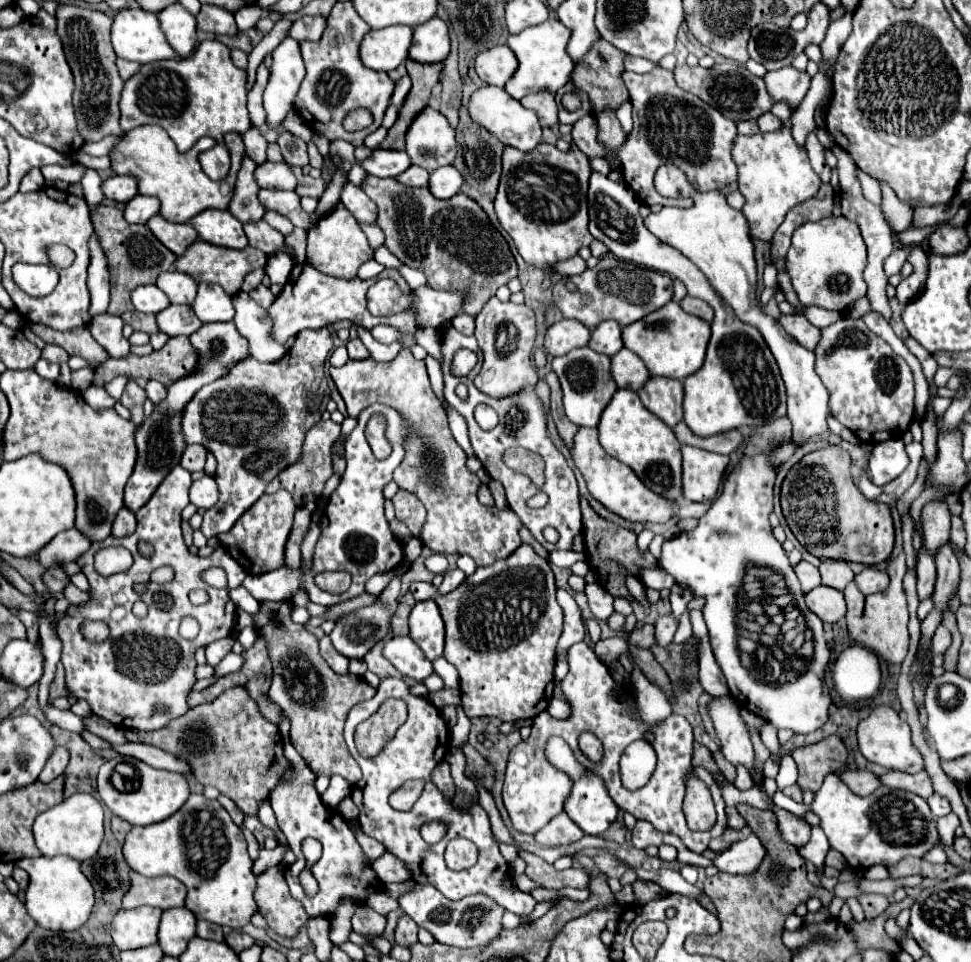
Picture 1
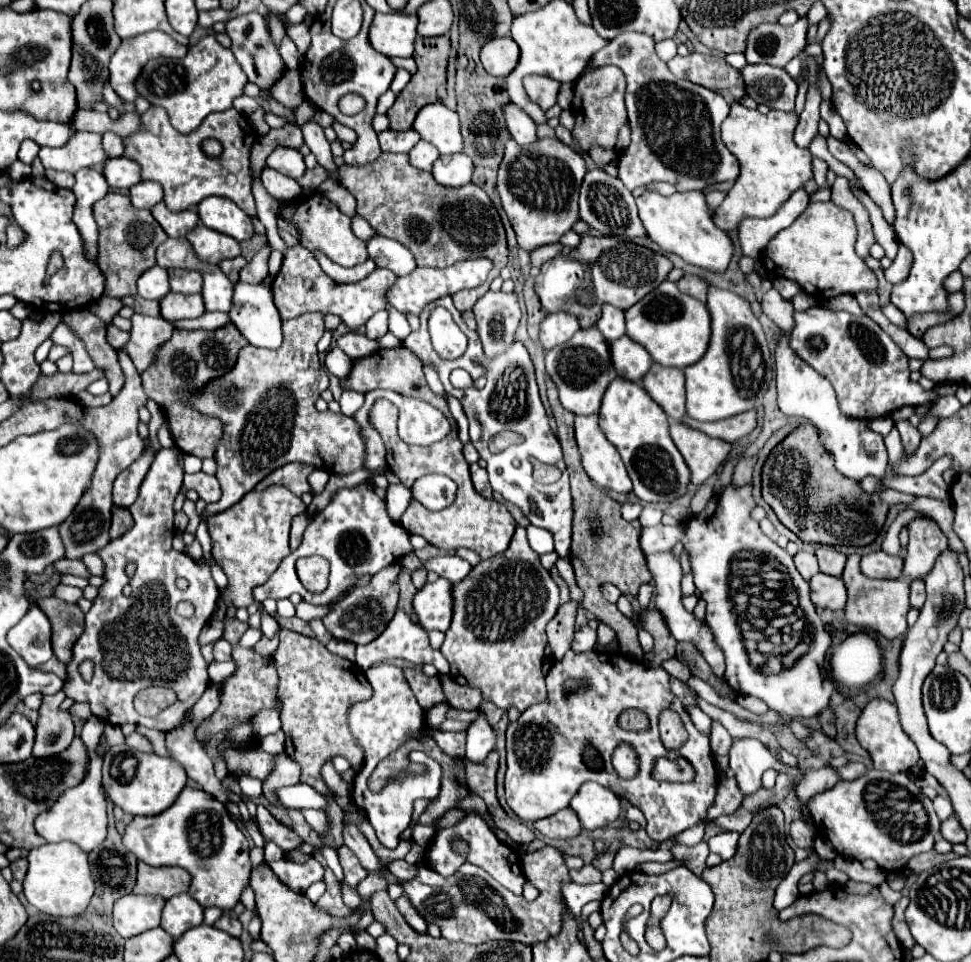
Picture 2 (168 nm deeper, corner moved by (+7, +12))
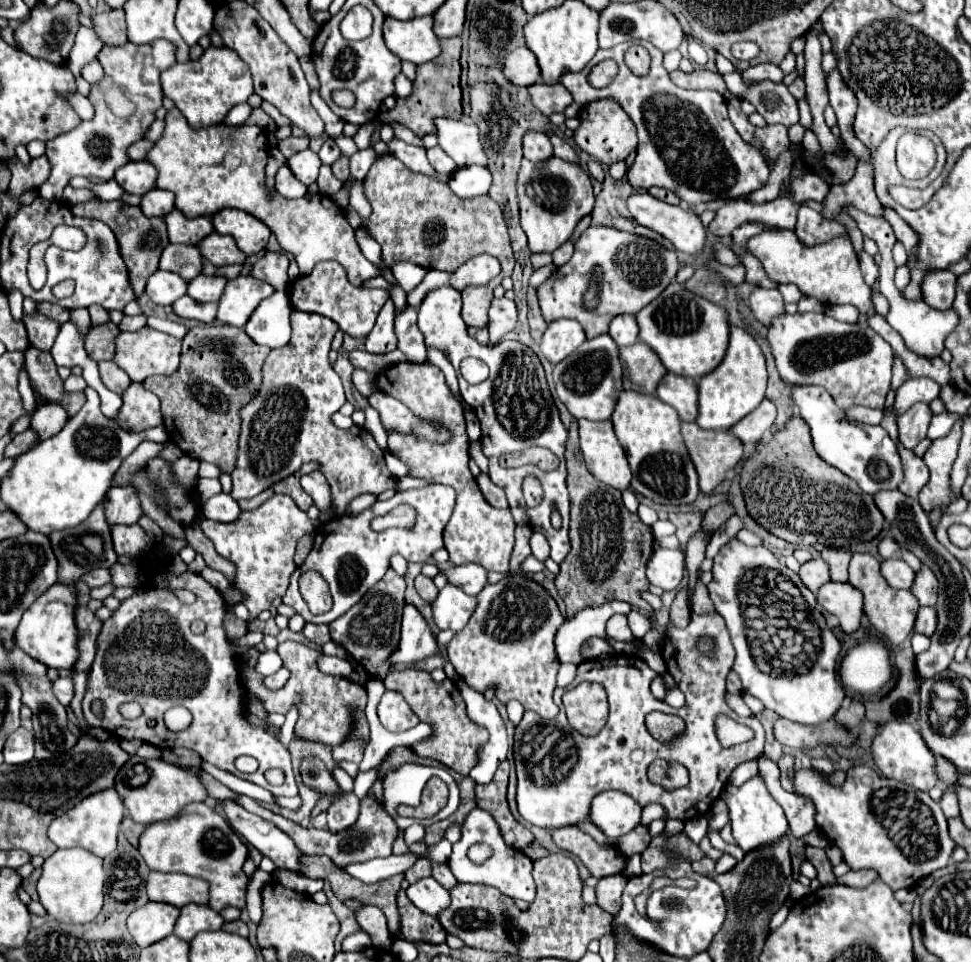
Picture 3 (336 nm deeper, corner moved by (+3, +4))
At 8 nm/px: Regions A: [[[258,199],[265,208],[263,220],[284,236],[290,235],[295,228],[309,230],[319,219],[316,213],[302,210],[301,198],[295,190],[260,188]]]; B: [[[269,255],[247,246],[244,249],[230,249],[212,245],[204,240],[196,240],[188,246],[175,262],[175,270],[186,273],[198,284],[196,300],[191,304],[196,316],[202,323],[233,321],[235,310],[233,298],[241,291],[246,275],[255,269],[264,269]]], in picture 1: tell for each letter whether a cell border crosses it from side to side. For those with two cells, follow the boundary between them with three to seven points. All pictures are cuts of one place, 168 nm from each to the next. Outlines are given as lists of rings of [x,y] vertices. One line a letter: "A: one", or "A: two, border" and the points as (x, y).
A: two, border (265, 209), (273, 209), (283, 214), (295, 227)
B: two, border (198, 284), (203, 281), (216, 283), (233, 297)

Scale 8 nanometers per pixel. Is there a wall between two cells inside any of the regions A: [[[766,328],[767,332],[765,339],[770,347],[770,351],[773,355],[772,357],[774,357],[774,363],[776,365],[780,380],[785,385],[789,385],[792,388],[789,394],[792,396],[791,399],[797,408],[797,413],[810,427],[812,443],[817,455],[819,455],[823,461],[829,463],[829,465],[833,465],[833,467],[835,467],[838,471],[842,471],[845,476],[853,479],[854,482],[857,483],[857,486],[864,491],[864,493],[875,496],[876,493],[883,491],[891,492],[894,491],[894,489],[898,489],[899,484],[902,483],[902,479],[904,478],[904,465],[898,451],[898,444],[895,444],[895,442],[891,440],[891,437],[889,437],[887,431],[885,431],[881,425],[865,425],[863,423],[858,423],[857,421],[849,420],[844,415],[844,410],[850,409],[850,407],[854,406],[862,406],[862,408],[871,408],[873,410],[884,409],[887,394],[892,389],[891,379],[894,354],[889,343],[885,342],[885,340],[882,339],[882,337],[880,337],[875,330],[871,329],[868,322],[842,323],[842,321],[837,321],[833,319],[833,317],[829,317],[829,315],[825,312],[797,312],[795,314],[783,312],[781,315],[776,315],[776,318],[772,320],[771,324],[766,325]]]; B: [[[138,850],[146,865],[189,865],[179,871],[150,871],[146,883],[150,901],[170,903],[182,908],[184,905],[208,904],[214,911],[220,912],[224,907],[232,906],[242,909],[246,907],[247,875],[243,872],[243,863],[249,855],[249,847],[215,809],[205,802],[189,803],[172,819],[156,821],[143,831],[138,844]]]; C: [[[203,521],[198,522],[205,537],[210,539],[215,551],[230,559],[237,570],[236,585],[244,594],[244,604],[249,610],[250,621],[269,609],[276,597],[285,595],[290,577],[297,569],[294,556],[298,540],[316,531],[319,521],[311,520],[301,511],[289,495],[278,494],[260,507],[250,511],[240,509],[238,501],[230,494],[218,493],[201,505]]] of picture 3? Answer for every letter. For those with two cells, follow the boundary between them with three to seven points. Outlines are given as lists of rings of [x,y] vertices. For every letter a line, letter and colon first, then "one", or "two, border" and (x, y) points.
A: two, border (791, 387), (793, 385), (822, 386), (832, 400), (843, 410)
B: two, border (159, 872), (182, 872), (190, 876), (203, 878), (209, 883), (208, 903)
C: two, border (242, 510), (238, 518), (233, 522), (218, 522), (205, 518)

